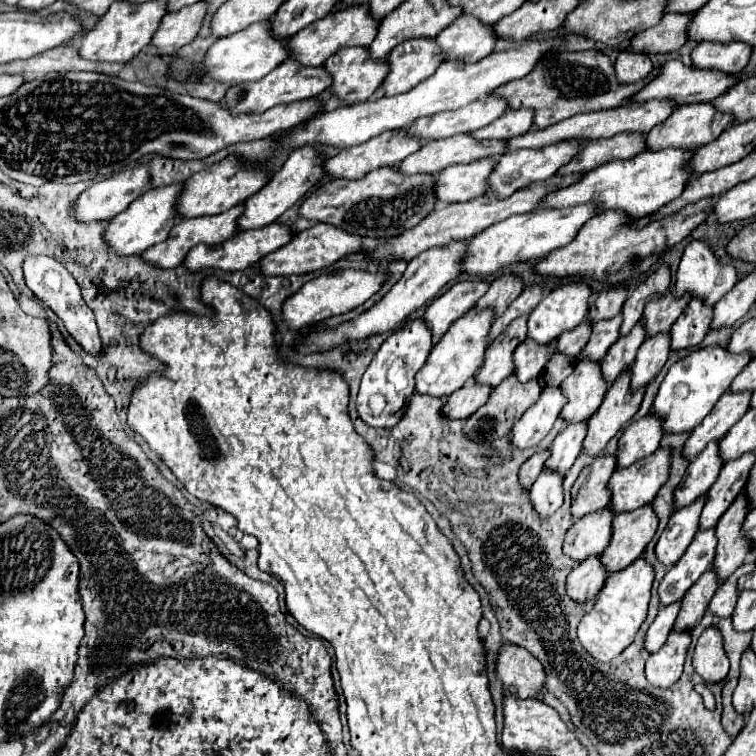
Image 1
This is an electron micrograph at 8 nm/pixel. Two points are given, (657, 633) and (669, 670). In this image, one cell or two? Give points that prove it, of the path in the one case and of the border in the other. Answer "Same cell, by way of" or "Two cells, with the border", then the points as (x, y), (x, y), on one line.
Two cells, with the border (645, 657), (657, 653), (664, 645), (664, 642), (667, 641), (667, 637), (672, 630)

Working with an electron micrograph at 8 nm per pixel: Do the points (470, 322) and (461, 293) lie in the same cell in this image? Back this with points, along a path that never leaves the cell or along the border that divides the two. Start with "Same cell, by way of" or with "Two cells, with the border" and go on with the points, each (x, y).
Two cells, with the border (434, 343), (438, 343), (441, 340), (441, 337), (447, 333), (449, 327), (457, 319), (463, 317), (471, 309), (474, 309)

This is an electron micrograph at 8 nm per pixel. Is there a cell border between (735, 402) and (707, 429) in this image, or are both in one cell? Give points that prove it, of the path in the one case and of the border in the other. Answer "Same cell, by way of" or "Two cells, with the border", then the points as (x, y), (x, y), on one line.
Same cell, by way of (708, 426)

